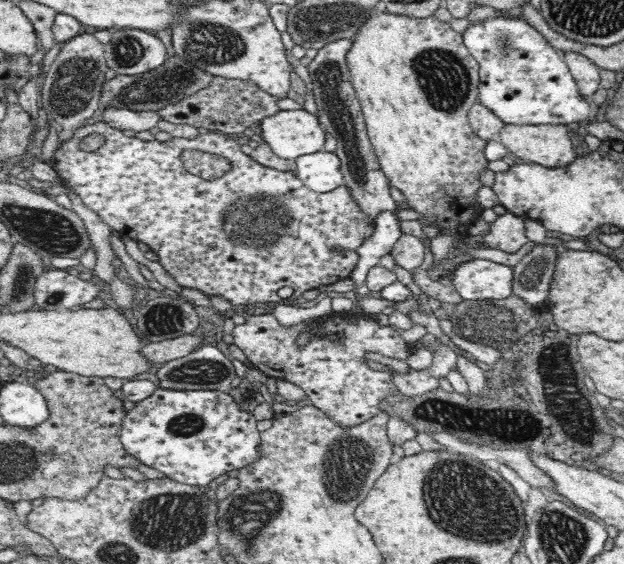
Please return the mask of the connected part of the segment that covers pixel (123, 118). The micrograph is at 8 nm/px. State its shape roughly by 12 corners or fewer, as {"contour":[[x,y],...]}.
{"contour":[[108,108],[98,117],[113,129],[150,131],[155,111]]}

